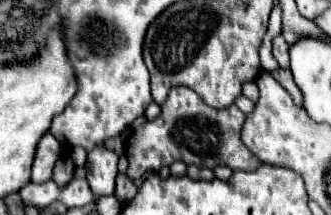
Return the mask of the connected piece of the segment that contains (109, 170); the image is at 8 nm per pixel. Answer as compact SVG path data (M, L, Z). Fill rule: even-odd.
M98 145L94 151L88 153L86 169L88 169L88 183L94 193L94 197L114 195L114 179L118 175L116 169L118 155L104 145Z

